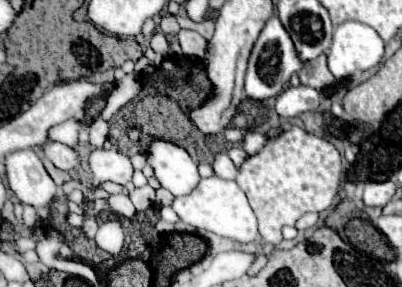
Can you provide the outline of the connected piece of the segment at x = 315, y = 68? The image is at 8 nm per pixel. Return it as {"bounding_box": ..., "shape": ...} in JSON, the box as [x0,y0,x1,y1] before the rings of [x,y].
{"bounding_box":[298,54,336,90],"shape":[[[324,54],[320,58],[312,60],[312,62],[306,62],[302,66],[302,70],[298,72],[298,76],[300,76],[300,82],[304,86],[316,88],[316,90],[322,90],[326,86],[332,86],[336,82],[336,78],[330,74],[330,70],[326,66],[326,56]]]}

